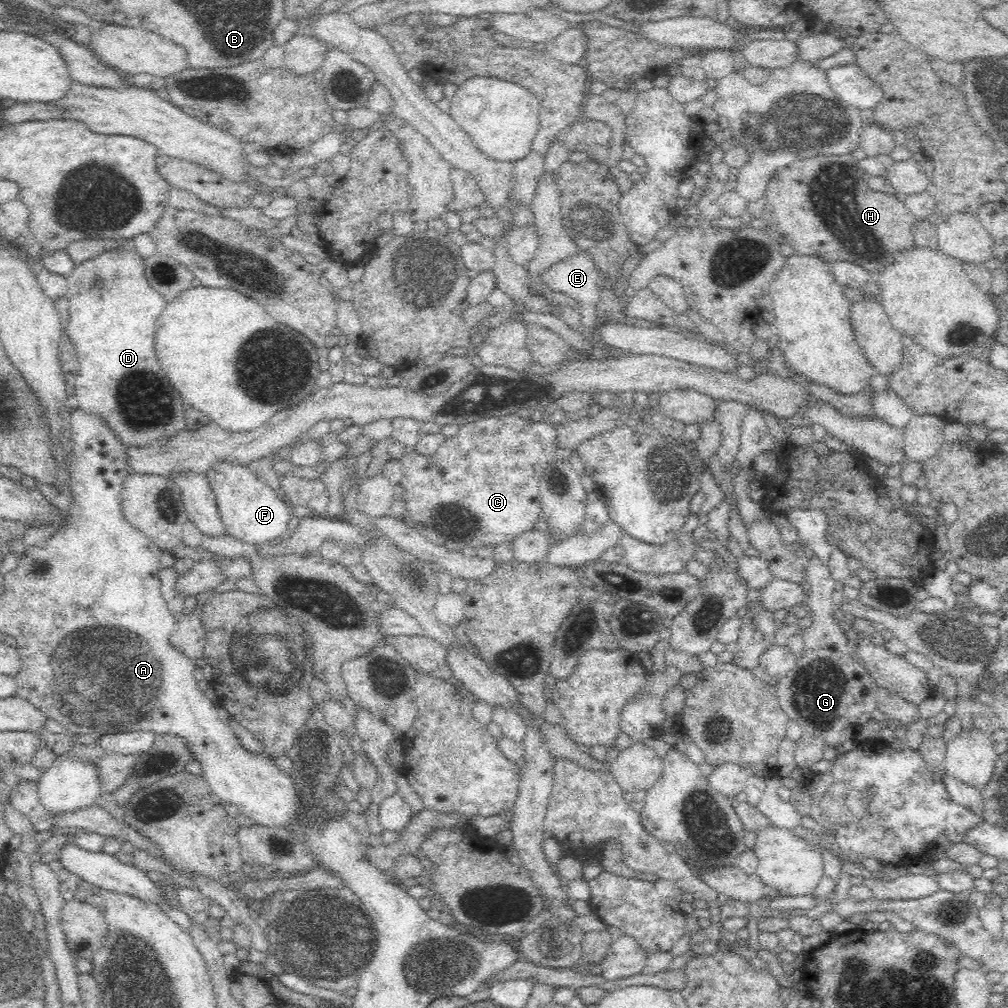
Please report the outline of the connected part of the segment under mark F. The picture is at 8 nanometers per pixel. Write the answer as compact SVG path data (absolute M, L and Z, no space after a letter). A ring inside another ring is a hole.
M222 459L205 474L225 526L225 532L250 545L277 544L288 537L297 520L298 511L275 494L260 475L252 473L248 465Z

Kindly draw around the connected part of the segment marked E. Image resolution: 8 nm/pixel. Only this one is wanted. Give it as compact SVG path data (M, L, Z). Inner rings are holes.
M578 249L575 255L554 264L549 270L546 270L541 275L541 282L550 291L562 294L564 300L572 299L576 301L579 304L578 311L583 318L584 324L594 326L597 317L594 314L595 306L601 295L599 270L588 250Z

